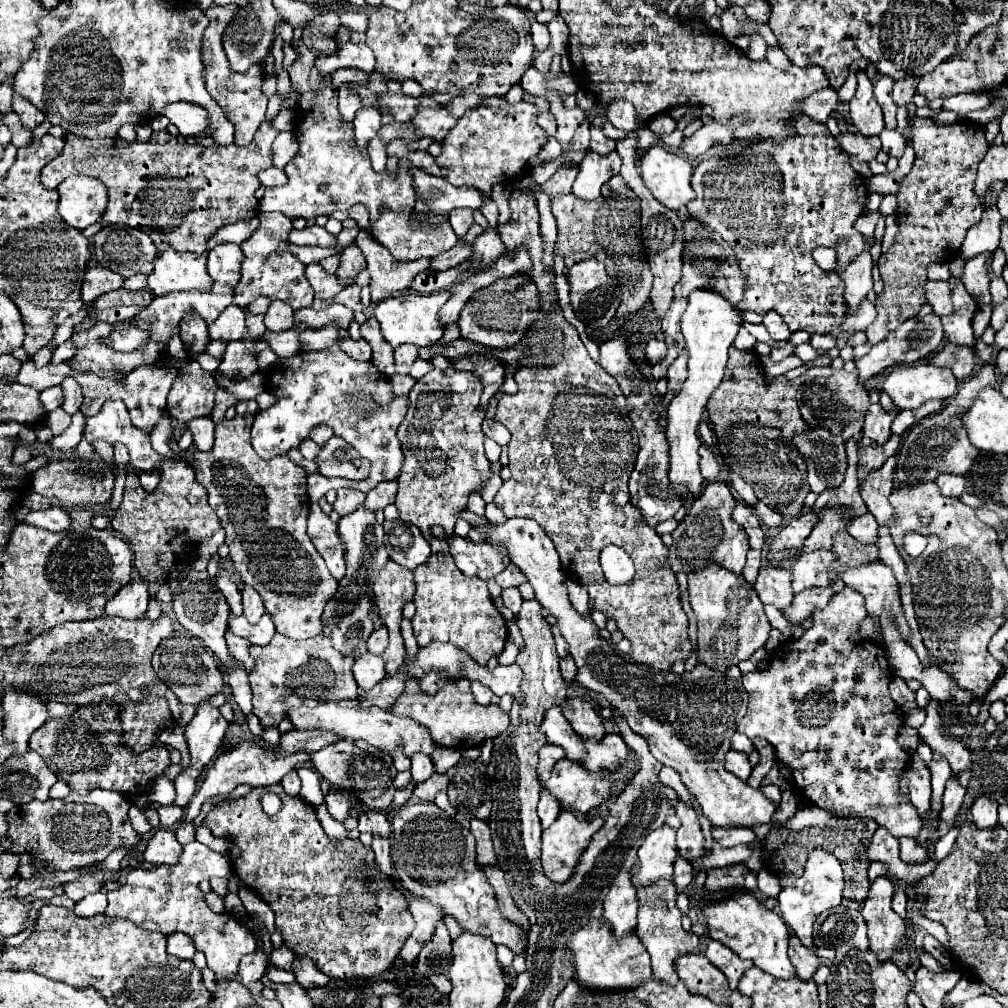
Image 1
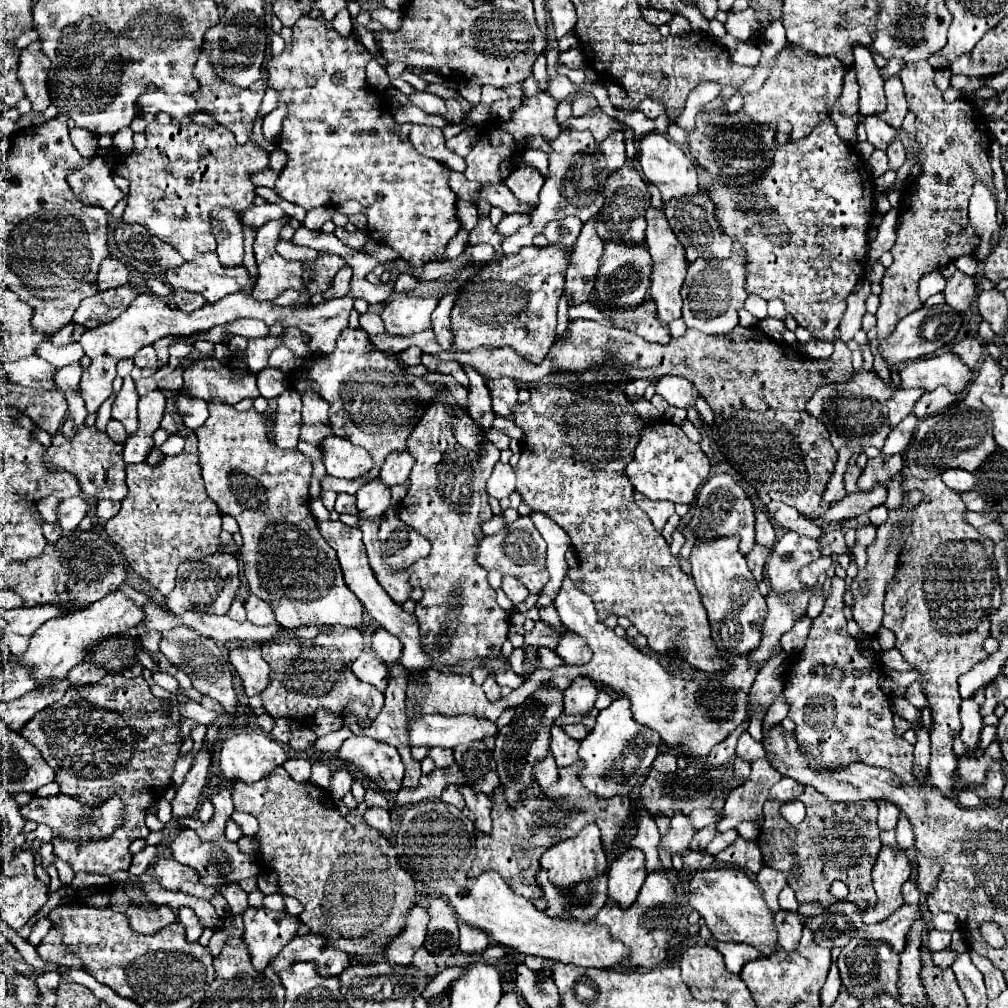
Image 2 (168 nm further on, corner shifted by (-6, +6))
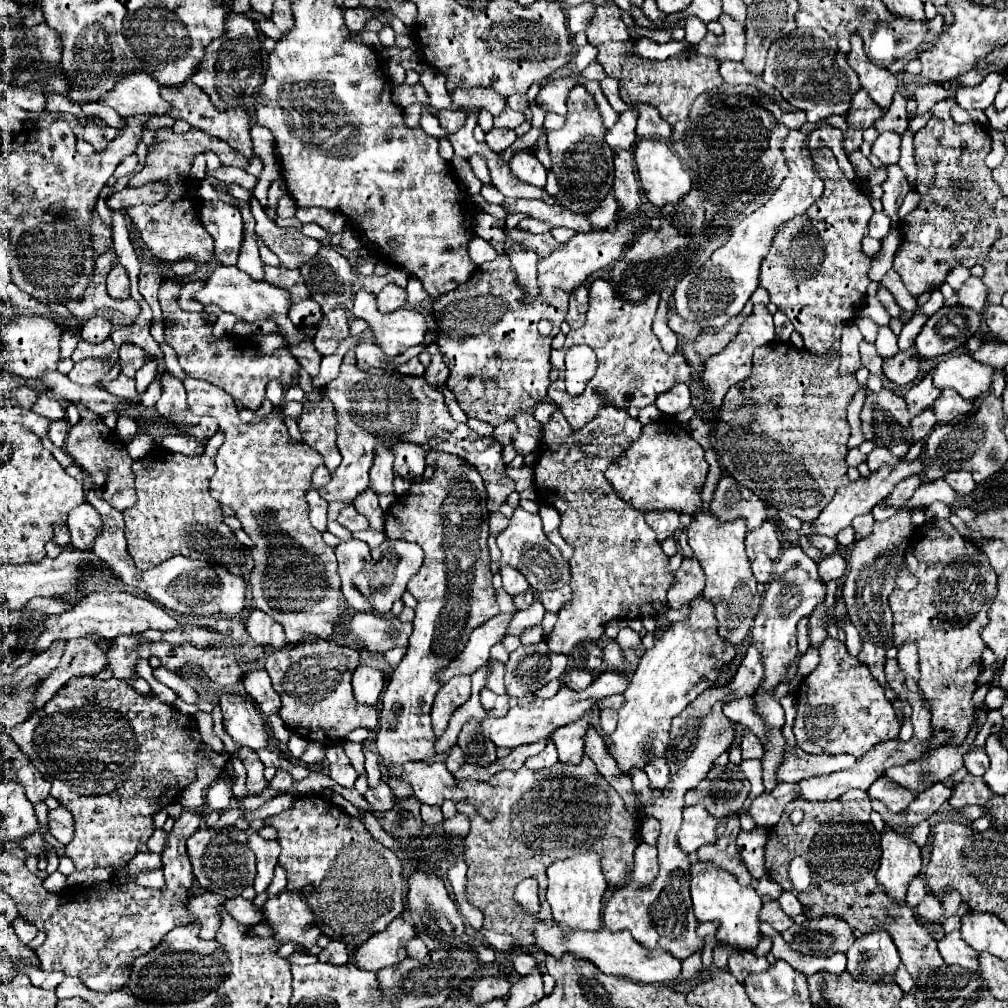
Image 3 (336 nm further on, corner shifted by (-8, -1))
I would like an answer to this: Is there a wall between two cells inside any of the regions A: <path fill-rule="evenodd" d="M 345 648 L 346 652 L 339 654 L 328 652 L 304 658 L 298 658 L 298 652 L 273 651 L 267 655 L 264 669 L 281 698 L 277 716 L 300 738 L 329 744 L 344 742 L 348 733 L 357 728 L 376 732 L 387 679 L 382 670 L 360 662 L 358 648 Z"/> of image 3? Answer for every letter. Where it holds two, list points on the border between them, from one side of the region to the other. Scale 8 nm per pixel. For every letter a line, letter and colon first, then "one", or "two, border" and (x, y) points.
A: two, border (361, 663), (353, 671), (350, 680), (353, 696), (361, 703), (379, 706)

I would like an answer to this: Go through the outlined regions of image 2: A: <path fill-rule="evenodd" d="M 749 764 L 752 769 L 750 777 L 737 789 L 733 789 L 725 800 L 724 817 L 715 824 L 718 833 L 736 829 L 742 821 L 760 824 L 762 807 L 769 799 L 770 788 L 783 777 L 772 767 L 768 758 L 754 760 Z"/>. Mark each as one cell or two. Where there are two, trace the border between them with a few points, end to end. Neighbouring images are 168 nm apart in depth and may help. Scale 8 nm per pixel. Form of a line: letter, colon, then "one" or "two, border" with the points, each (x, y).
A: one

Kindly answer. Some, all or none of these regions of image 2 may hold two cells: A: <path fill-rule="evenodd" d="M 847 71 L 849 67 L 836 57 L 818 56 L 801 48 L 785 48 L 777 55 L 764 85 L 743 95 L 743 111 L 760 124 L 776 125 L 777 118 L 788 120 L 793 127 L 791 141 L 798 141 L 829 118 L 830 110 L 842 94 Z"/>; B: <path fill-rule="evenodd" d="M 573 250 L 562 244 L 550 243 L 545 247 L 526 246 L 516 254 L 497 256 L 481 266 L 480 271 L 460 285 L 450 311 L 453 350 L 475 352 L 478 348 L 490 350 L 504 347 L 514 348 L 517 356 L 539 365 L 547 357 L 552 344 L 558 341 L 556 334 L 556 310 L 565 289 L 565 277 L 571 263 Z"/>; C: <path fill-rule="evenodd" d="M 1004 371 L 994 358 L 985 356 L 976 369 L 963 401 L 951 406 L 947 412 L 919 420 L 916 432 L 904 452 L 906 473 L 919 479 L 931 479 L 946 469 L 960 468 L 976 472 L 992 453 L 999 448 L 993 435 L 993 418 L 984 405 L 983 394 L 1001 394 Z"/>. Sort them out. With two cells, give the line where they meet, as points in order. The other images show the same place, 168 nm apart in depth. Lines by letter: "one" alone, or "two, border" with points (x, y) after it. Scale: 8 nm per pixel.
A: one
B: one
C: one

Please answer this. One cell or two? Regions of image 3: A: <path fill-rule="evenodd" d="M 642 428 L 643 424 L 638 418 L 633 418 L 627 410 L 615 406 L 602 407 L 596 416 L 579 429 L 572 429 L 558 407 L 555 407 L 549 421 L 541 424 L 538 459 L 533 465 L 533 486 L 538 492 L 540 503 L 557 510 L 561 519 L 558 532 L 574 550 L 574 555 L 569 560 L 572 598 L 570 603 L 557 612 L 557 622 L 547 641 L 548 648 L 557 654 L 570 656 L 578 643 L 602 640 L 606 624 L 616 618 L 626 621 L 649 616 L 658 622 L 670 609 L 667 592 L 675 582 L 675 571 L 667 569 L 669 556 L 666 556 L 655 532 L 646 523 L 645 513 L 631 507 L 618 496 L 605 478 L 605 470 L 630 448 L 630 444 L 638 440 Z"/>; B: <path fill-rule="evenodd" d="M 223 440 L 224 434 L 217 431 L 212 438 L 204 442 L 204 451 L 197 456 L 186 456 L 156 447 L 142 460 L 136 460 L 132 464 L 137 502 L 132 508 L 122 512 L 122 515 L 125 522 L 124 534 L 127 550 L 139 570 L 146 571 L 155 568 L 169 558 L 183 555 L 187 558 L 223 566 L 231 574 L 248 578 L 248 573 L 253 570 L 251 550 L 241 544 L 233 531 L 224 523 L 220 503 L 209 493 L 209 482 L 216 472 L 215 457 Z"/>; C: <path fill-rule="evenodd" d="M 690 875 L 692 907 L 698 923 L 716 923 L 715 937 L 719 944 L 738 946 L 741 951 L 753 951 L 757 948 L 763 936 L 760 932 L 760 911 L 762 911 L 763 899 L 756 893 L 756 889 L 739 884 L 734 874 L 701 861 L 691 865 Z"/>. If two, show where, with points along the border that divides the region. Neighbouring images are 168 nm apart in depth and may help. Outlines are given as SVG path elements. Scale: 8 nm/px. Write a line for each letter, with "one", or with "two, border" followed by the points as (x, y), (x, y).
A: one
B: one
C: one

